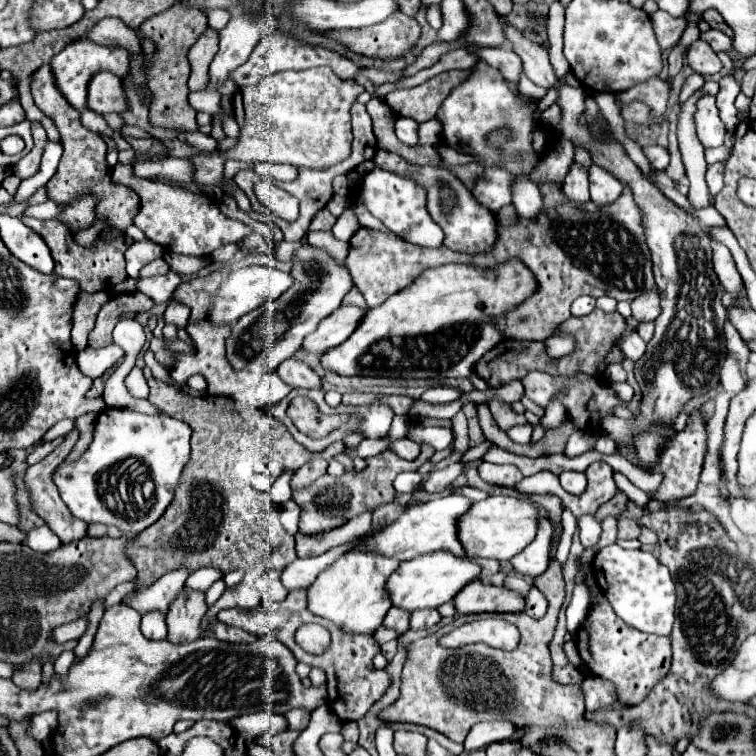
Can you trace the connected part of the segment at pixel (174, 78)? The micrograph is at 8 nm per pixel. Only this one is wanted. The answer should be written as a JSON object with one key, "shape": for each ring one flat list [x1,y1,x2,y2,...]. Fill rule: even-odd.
{"shape":[[172,6,164,14,158,14,156,18,150,18,148,24,140,28,144,36,150,36,156,42,158,52,152,56,152,64,148,66,148,86,152,92,152,104,150,104,150,122,164,128,178,128,188,132,198,132,198,124,194,120,196,112,188,106,188,76,190,76,190,62,188,62,188,50,194,46,194,42,200,38,200,34,208,28,208,20,200,10]]}

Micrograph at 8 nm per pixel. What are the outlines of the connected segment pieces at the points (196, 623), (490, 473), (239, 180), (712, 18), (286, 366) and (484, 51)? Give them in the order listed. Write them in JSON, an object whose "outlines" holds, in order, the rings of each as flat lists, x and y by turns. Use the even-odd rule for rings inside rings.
{"outlines":[[[182,590,180,596,170,604,170,612,166,616,168,636,166,640,172,644,192,642,202,636,202,616,206,614,208,606,204,602,202,592,188,592]],[[490,462,480,464,480,476,488,484,498,484,498,486,512,486,522,478,522,474,516,466,512,466,512,464,490,464]],[[246,168,246,170,238,170,236,176,234,176,234,182,238,184,238,188,244,190,246,196,256,196,254,194,254,184,256,184,256,176,252,172,252,168]],[[706,10,704,14,702,14,702,18,712,26,712,28,716,28,716,30,720,30,720,32,724,32,726,36,730,36,730,38,734,38,734,30,724,22,724,18,722,18,722,14,718,12,718,10]],[[288,358,288,362,278,366,278,376,292,388,322,388,322,380,302,362]],[[468,46,468,50,476,52,490,66,496,66,498,70,502,70,506,80,510,80,514,84,520,82,520,76,524,72,522,60,520,60,520,56,510,46,502,46,502,48,476,48,476,46]]]}

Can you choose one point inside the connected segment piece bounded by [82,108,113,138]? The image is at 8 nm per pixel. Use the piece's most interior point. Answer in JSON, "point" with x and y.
{"point":[90,119]}

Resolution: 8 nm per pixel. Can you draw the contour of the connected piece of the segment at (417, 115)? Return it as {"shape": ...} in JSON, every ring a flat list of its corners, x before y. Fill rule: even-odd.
{"shape":[[448,70,448,72,442,72,442,74,426,80,420,86,404,88,404,90,392,90,386,94,386,104,396,114,410,116,416,122,428,122,436,116,440,102,468,74,470,74,470,70]]}

